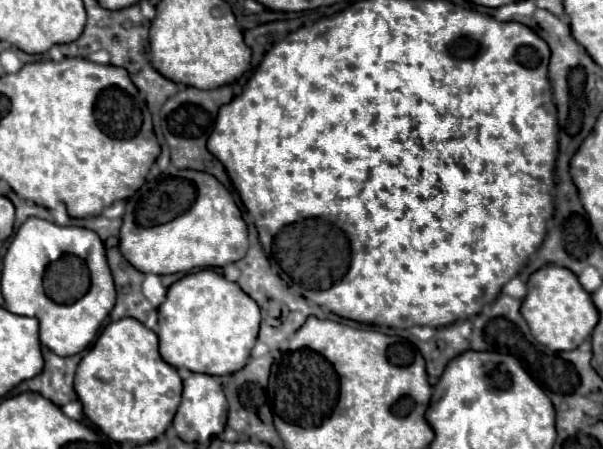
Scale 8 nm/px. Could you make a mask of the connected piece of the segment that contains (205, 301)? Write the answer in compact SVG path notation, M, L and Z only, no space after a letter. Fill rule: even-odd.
M203 269L197 273L189 273L175 281L169 291L163 305L159 305L159 353L165 363L181 369L189 369L195 373L205 375L231 375L245 367L249 353L255 345L257 333L259 333L259 307L257 303L241 291L237 283L227 281L223 275L217 275L211 269Z

